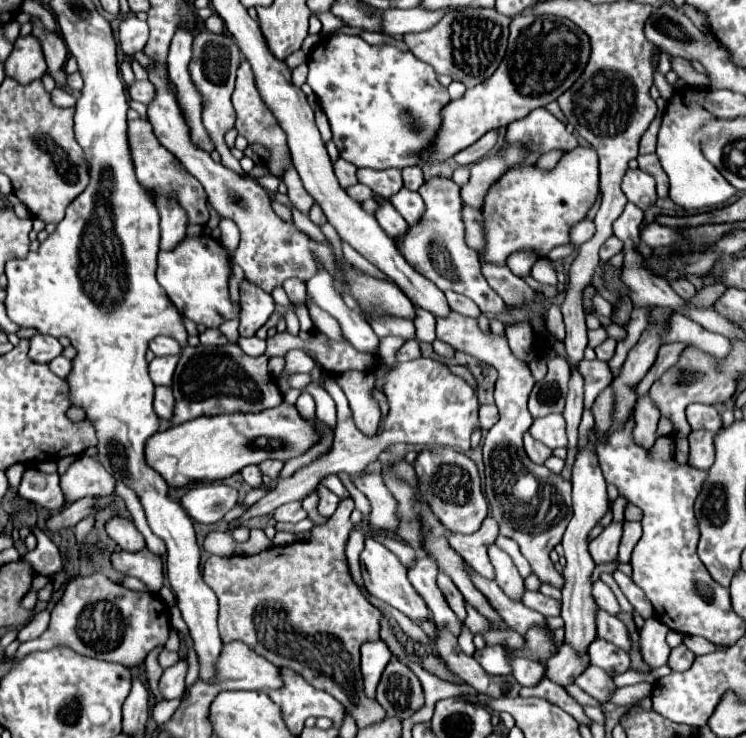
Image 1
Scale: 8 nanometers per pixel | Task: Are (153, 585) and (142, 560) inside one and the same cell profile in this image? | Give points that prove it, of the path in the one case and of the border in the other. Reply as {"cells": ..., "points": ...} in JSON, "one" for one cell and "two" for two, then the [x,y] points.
{"cells":"one","points":[[145,570]]}

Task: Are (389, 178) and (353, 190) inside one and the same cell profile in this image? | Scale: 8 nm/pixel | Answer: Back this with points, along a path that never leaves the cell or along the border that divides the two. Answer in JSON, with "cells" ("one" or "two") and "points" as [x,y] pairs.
{"cells":"two","points":[[358,183],[363,183],[364,185],[370,187],[370,189],[374,191],[376,197]]}

